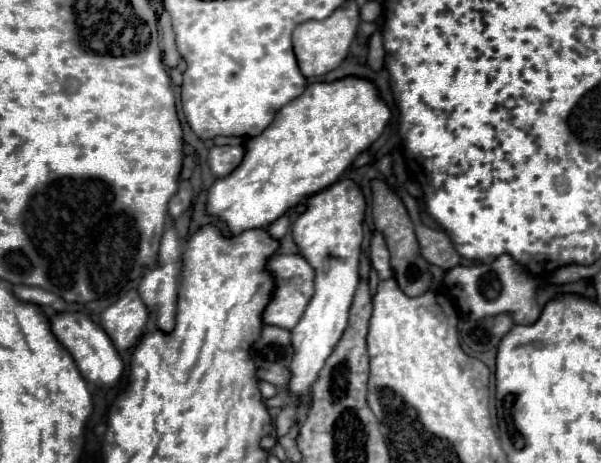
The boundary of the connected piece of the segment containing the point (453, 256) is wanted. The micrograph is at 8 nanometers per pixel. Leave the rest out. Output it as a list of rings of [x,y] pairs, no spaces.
[[[417,223],[415,233],[417,233],[419,245],[421,245],[421,255],[425,257],[427,263],[437,265],[443,271],[449,271],[449,269],[461,265],[461,257],[457,255],[449,237],[443,231]]]

